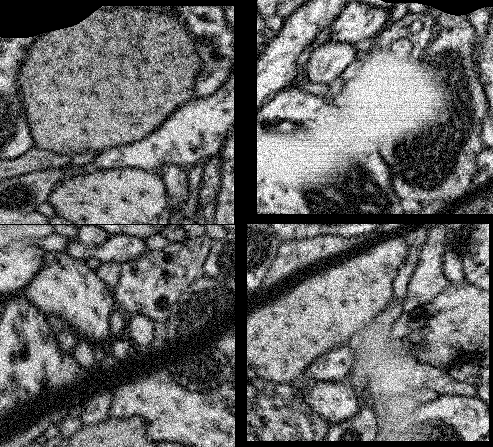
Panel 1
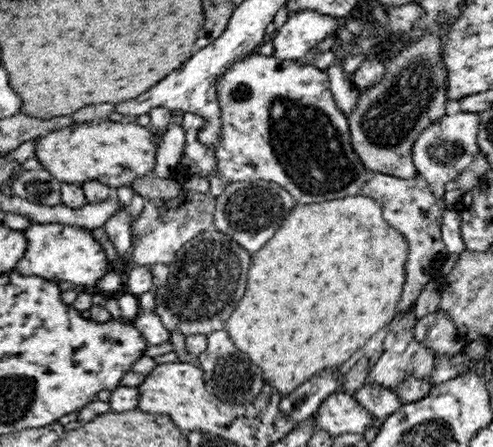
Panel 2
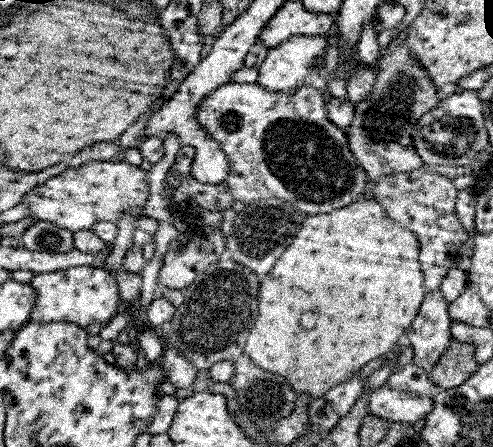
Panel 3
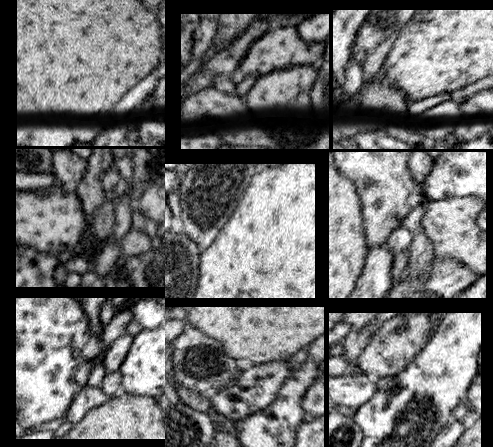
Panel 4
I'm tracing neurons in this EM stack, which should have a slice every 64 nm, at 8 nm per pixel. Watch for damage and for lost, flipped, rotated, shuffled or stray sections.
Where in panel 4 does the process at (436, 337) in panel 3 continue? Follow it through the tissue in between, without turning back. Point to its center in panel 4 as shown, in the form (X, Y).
(375, 282)

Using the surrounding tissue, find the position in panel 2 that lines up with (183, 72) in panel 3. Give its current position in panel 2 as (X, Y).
(202, 40)

